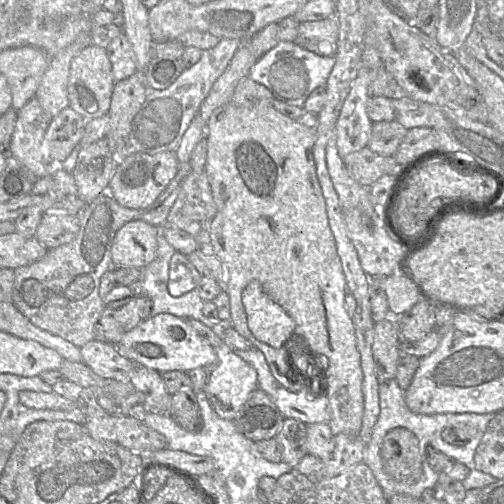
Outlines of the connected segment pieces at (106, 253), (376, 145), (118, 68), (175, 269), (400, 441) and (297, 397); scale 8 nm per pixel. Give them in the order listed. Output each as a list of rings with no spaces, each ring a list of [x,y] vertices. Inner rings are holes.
[[[189,162],[178,163],[175,177],[158,198],[143,209],[121,206],[107,191],[86,203],[78,214],[79,231],[71,242],[50,248],[41,259],[14,269],[12,303],[32,324],[79,348],[94,340],[94,327],[107,308],[99,295],[100,280],[111,269],[111,248],[117,231],[132,220],[163,225],[190,172]]]
[[[396,120],[374,122],[367,147],[381,156],[394,156],[407,131]]]
[[[124,32],[115,37],[106,47],[115,82],[136,73],[136,58],[131,43]]]
[[[176,251],[169,264],[169,279],[167,288],[169,293],[178,297],[197,288],[202,275],[190,263],[186,255]]]
[[[397,427],[384,437],[382,460],[386,473],[394,480],[414,484],[423,474],[423,460],[419,440],[406,428]]]
[[[278,386],[270,397],[285,418],[294,418],[305,424],[330,421],[330,403],[326,389],[324,393],[316,390],[293,393]]]

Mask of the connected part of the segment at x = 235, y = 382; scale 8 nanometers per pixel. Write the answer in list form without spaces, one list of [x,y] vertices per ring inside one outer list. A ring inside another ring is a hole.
[[[221,343],[214,348],[216,360],[203,367],[205,369],[205,381],[203,391],[214,412],[222,419],[235,421],[250,394],[258,388],[257,372],[245,360],[239,357],[226,344]]]

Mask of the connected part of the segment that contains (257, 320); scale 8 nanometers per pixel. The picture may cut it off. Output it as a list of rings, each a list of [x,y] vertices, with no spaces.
[[[252,280],[242,292],[247,325],[261,342],[278,348],[293,339],[296,323],[290,314],[273,301],[258,280]]]

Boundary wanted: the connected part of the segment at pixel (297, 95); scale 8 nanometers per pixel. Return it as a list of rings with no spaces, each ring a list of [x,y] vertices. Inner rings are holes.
[[[279,41],[274,48],[256,60],[248,76],[267,87],[277,101],[303,108],[314,89],[325,87],[334,64],[334,56],[319,56],[294,41]]]

